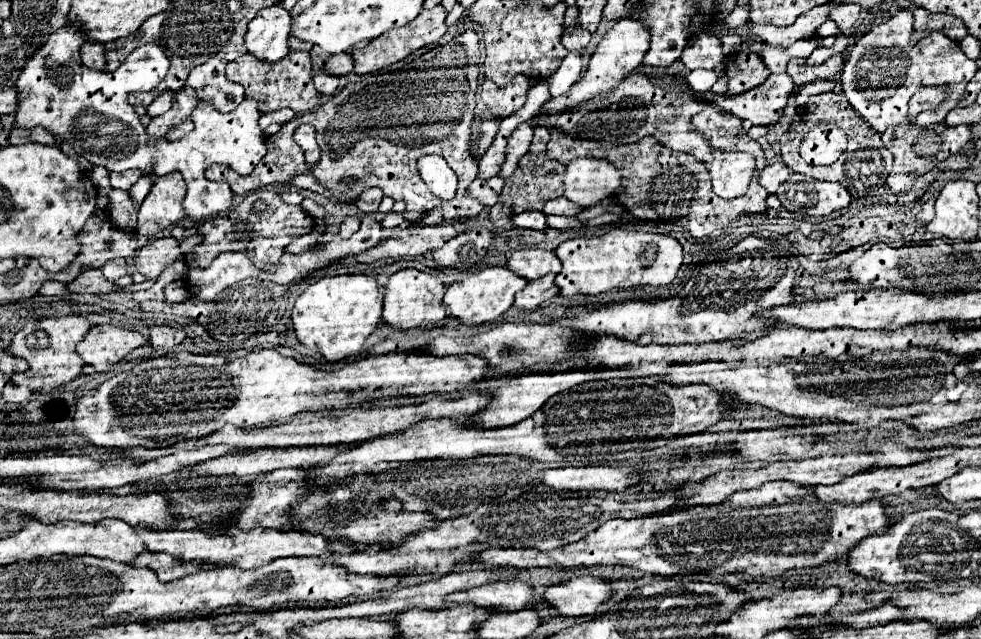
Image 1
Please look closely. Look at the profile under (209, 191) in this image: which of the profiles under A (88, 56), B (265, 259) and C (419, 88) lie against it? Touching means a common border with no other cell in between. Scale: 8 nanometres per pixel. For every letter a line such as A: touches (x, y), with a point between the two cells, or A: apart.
A: touches (84, 64)
B: touches (215, 215)
C: touches (233, 169)

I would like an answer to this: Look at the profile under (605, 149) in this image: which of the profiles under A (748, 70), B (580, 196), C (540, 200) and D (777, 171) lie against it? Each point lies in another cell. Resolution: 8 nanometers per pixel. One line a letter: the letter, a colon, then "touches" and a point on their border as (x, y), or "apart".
A: apart
B: touches (598, 158)
C: touches (546, 129)
D: touches (764, 187)

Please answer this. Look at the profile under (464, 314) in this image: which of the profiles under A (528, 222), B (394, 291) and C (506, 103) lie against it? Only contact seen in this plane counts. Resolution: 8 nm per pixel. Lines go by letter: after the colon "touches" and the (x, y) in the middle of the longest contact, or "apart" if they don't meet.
A: apart
B: touches (443, 303)
C: apart

